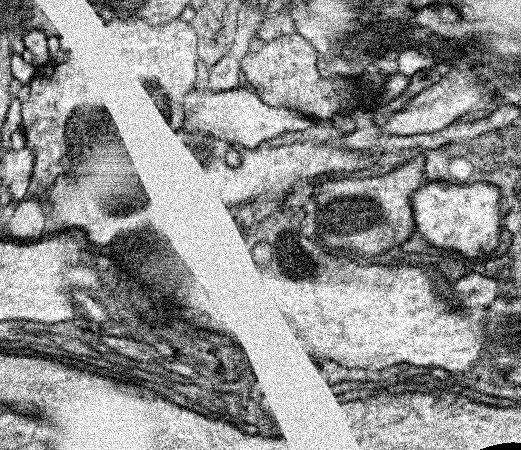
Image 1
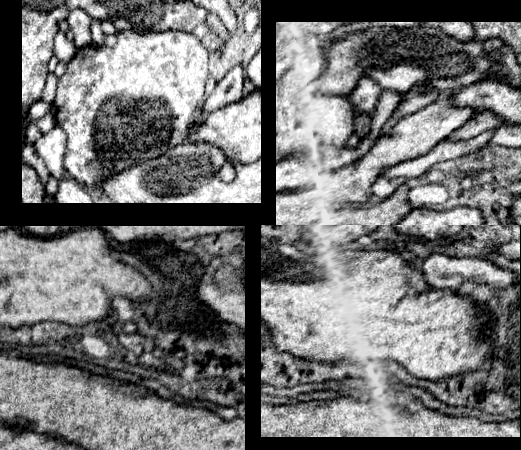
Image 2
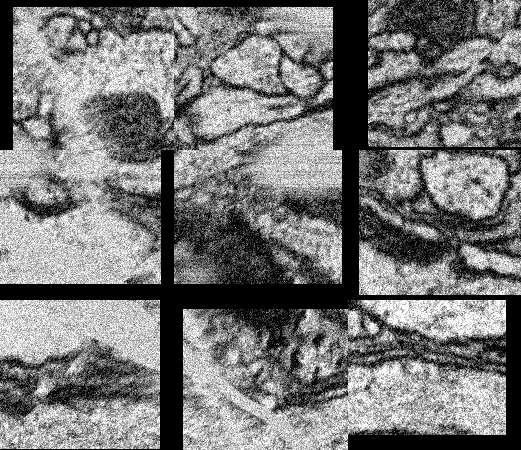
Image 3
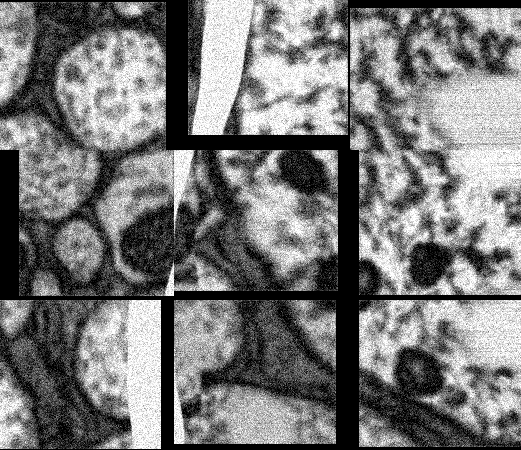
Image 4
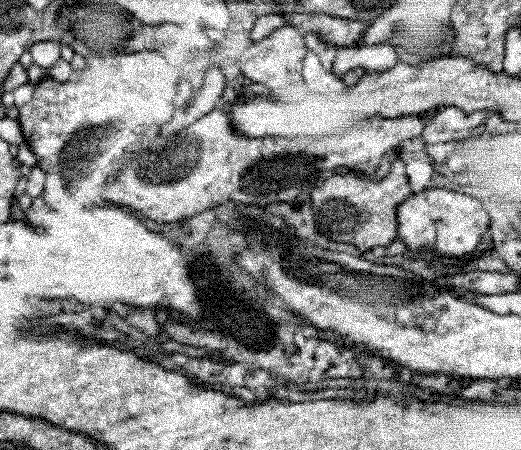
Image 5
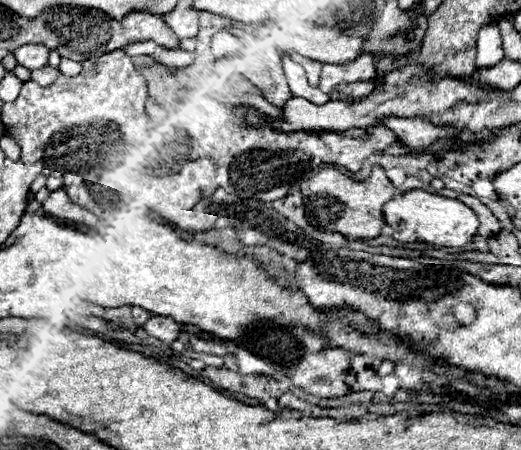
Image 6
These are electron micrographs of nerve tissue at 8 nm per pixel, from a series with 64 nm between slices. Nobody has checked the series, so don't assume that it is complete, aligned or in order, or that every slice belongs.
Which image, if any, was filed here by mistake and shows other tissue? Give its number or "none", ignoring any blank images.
4

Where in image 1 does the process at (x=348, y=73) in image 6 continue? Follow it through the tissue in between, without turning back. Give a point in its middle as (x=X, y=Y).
(x=413, y=60)

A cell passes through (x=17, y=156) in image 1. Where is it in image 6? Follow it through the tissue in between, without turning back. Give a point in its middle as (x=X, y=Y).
(x=55, y=180)

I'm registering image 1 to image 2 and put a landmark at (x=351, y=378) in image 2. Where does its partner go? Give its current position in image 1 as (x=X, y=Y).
(x=385, y=372)

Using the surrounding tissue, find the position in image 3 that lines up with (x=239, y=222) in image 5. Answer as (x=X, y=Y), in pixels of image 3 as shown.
(x=232, y=187)

